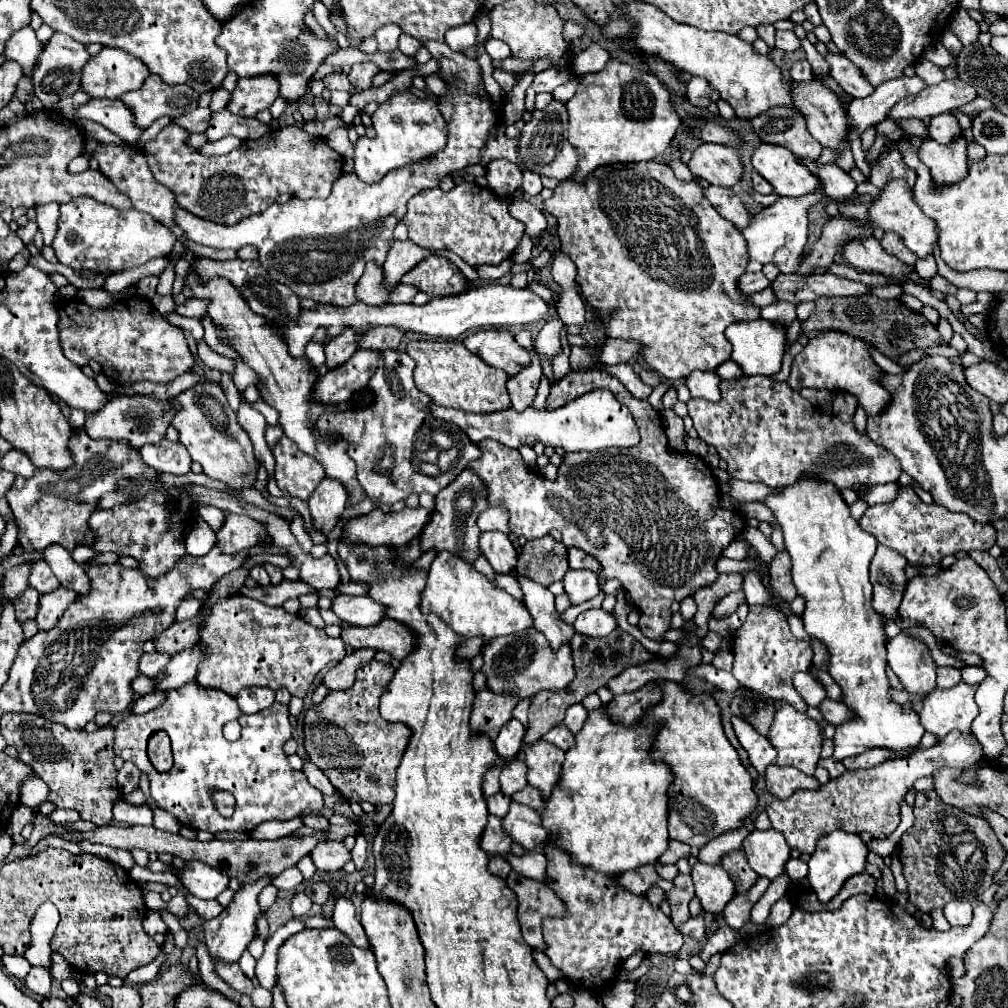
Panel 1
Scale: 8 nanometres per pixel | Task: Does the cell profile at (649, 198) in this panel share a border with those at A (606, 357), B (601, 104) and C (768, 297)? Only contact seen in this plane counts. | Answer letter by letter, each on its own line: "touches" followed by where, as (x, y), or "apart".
A: touches (630, 341)
B: touches (610, 164)
C: touches (754, 303)

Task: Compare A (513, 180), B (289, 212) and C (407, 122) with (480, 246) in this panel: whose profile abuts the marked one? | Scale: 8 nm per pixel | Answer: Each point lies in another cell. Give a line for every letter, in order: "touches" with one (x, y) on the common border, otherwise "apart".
A: touches (496, 194)
B: touches (415, 195)
C: apart

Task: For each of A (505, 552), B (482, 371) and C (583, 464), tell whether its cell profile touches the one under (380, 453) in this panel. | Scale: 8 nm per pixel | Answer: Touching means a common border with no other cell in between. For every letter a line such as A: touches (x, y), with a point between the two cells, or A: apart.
A: apart
B: touches (413, 379)
C: touches (478, 458)

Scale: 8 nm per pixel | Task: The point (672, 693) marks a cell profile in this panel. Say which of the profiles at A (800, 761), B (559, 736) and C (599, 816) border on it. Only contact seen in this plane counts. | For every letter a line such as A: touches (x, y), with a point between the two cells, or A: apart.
A: apart
B: apart
C: touches (668, 767)

